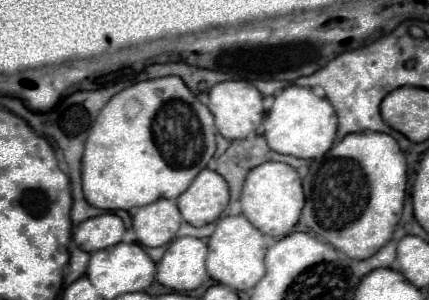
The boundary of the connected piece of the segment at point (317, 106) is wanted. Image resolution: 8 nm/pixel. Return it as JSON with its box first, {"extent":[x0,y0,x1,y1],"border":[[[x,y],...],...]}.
{"extent":[264,85,338,159],"border":[[[290,85],[276,95],[272,109],[266,113],[264,137],[268,141],[268,147],[274,149],[276,153],[300,159],[314,159],[322,157],[332,147],[336,139],[336,125],[338,117],[328,99],[316,97],[310,87]]]}

